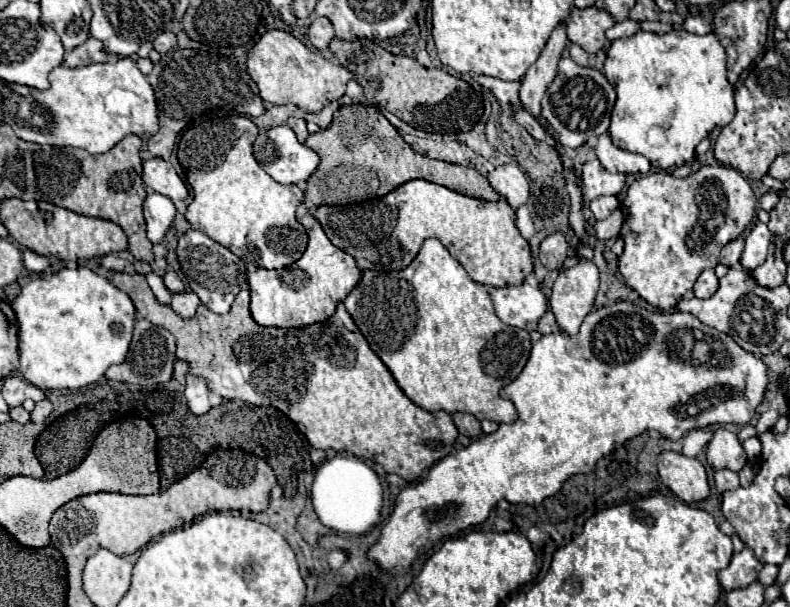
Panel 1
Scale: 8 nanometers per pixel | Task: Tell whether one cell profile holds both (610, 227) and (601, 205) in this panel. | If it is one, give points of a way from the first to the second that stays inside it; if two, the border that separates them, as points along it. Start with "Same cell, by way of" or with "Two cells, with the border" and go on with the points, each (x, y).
Two cells, with the border (593, 221), (599, 222), (608, 219), (615, 209), (621, 207)

